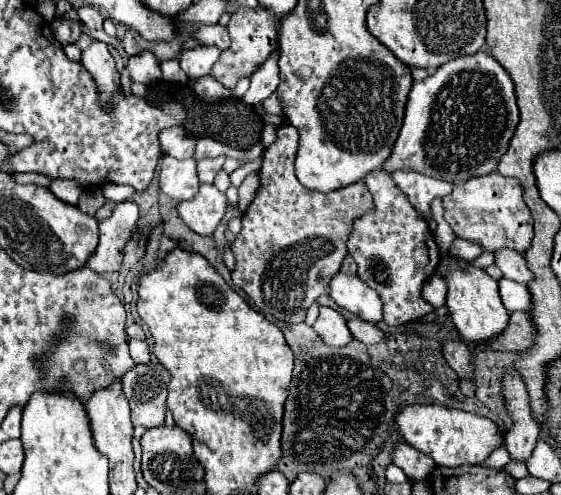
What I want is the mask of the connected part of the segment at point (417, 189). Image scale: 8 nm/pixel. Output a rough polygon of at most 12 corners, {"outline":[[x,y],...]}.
{"outline":[[413,170],[391,178],[423,216],[435,196],[453,190],[449,182]]}

